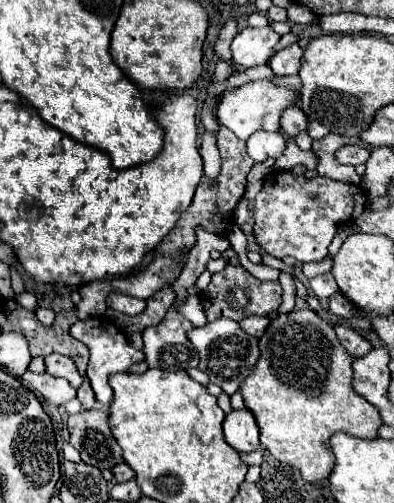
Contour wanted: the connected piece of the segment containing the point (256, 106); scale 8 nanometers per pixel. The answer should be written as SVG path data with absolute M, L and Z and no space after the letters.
M256 80L248 82L236 90L230 90L230 94L224 94L222 104L218 106L218 120L232 130L240 140L248 140L256 130L276 132L280 128L280 112L286 108L286 104L296 104L298 96L294 90L278 88L272 80Z

